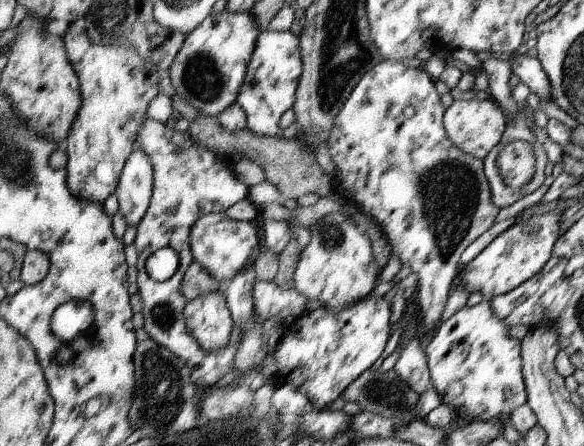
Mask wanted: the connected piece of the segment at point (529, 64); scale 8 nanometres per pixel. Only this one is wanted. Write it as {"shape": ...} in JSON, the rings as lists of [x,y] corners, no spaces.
{"shape":[[[526,53],[512,58],[510,61],[512,73],[519,78],[520,82],[527,84],[530,92],[537,94],[541,99],[552,99],[550,79],[543,70],[539,59],[529,57]]]}

